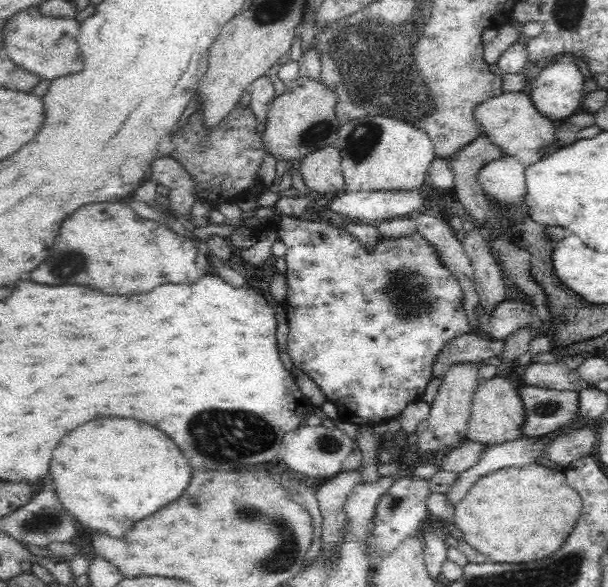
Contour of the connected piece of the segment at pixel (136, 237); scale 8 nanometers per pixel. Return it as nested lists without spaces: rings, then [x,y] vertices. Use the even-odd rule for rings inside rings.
[[[106,201],[88,203],[70,215],[62,231],[58,231],[48,259],[30,277],[34,283],[76,283],[96,287],[108,295],[132,295],[164,283],[196,283],[210,272],[206,258],[192,238],[145,220],[122,203]]]

